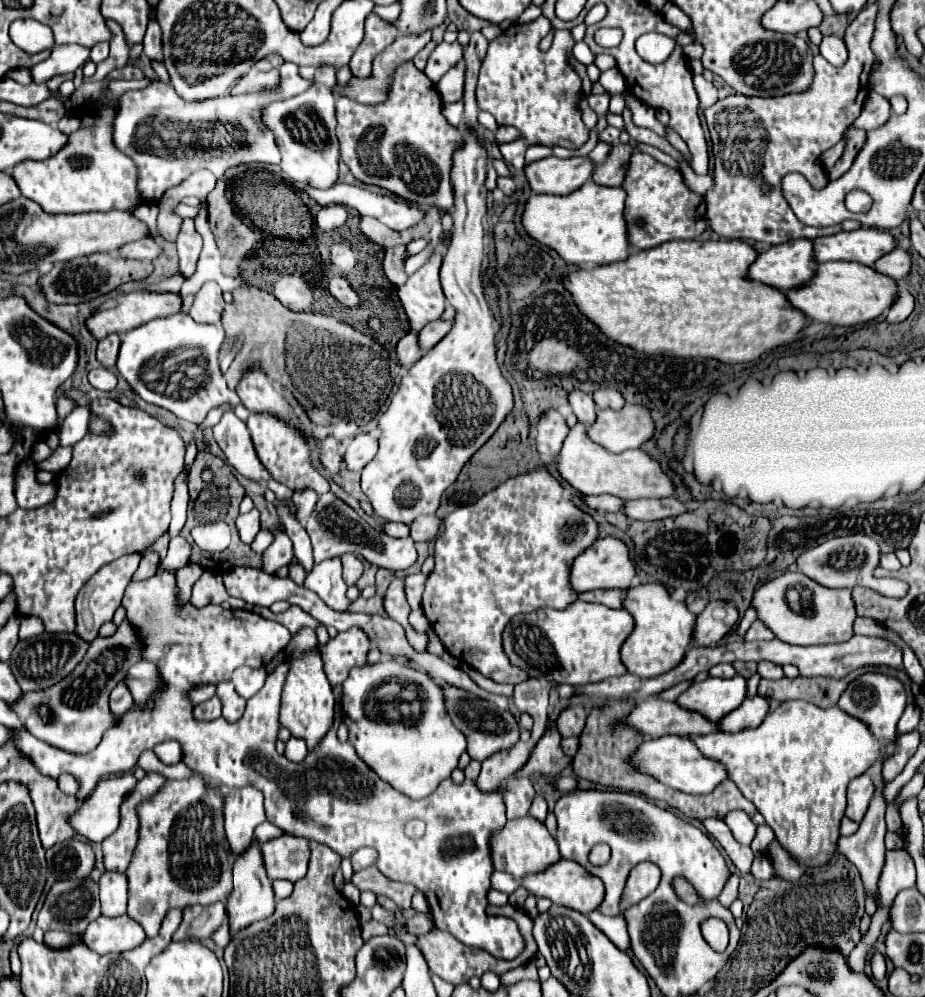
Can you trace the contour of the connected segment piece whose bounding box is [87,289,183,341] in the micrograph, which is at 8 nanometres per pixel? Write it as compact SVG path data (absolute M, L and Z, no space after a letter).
M133 291L133 293L125 293L125 295L117 295L117 299L109 299L105 301L105 305L101 309L97 309L91 315L91 321L87 321L87 329L91 329L91 335L99 341L103 337L107 337L109 333L127 333L151 319L157 317L167 317L173 313L179 313L183 305L183 299L179 293L155 293L155 291Z

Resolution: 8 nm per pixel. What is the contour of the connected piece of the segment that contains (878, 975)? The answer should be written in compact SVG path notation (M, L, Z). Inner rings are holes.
M874 949L872 956L870 958L870 963L872 966L872 976L876 980L882 980L887 976L886 960L885 958Z

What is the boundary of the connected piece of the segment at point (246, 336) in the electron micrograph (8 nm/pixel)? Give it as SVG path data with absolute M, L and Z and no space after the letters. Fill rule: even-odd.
M251 285L235 289L233 297L235 301L225 307L221 321L227 333L227 347L239 339L243 347L225 373L227 385L239 381L239 369L247 361L259 359L271 381L289 387L317 425L329 427L339 421L367 425L373 415L381 413L393 389L393 379L389 351L375 339L327 315L295 313L275 295Z

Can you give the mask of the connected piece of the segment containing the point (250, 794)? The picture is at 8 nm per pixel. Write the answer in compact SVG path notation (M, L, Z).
M229 789L225 797L225 833L233 855L241 855L253 843L253 831L265 821L263 795L257 789Z

